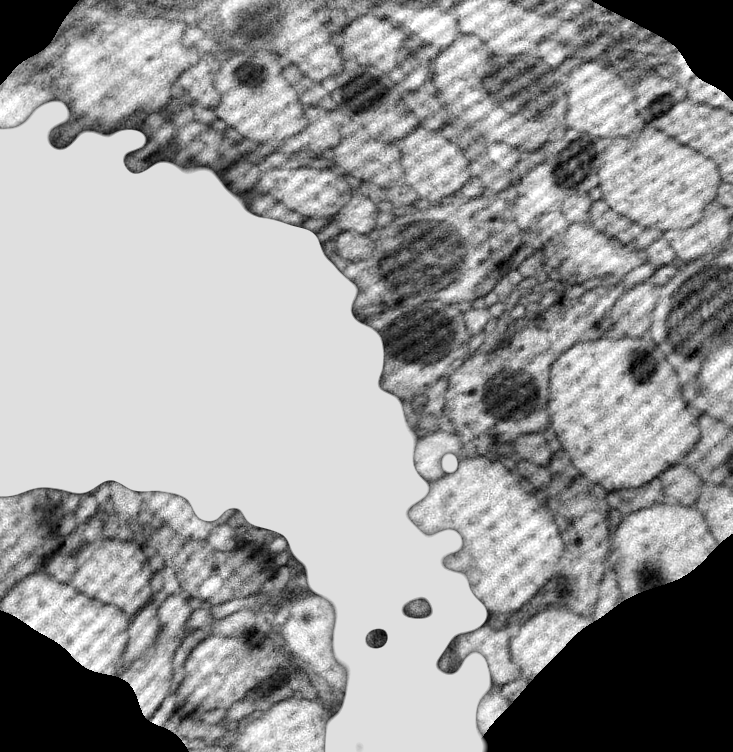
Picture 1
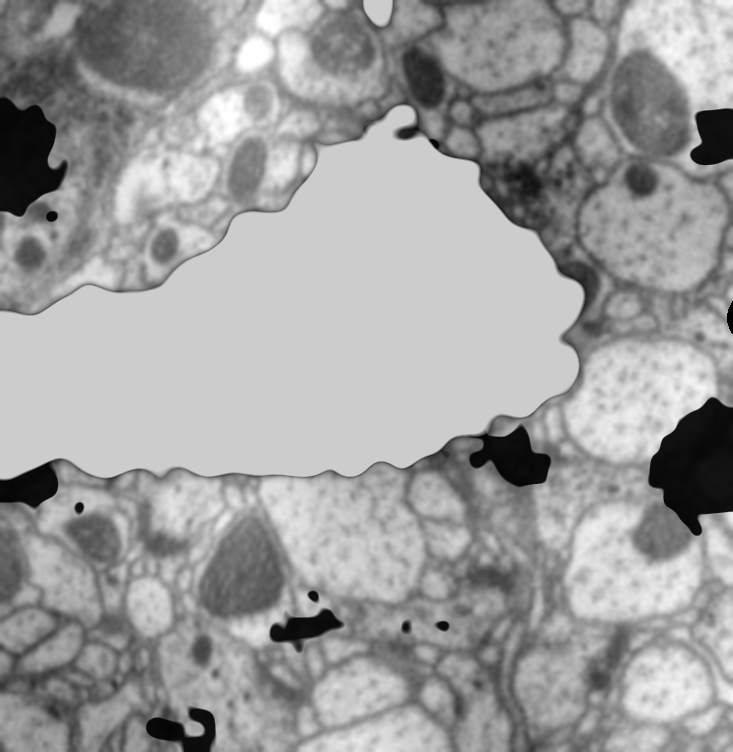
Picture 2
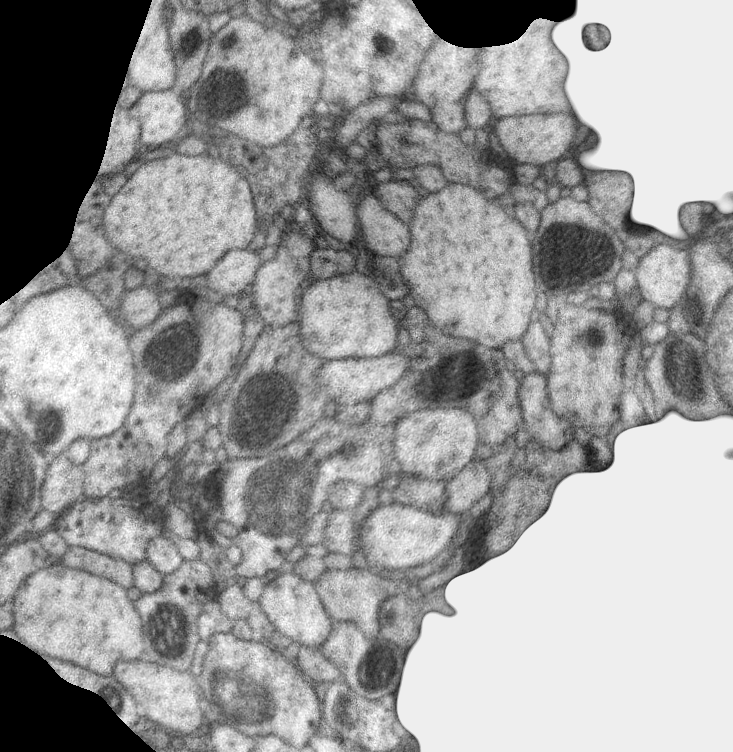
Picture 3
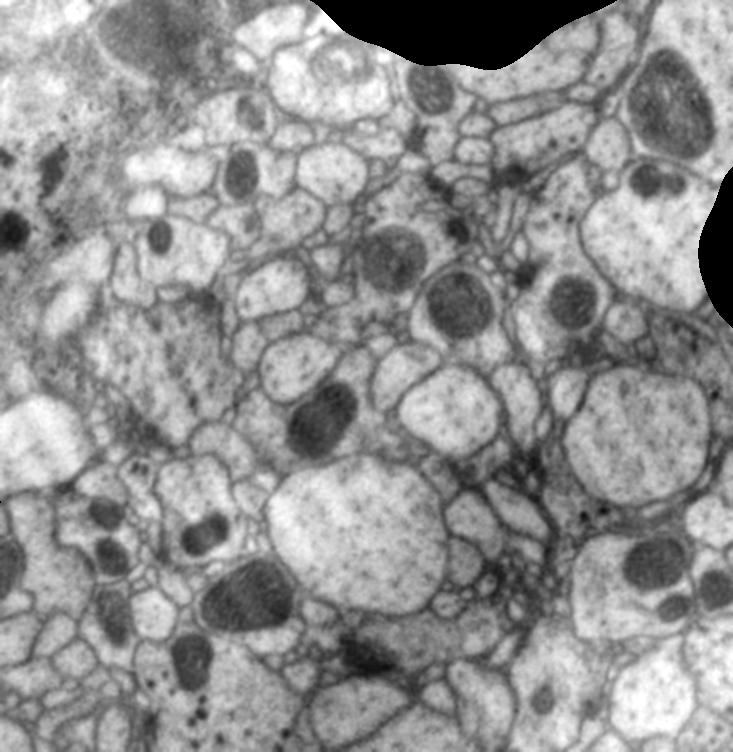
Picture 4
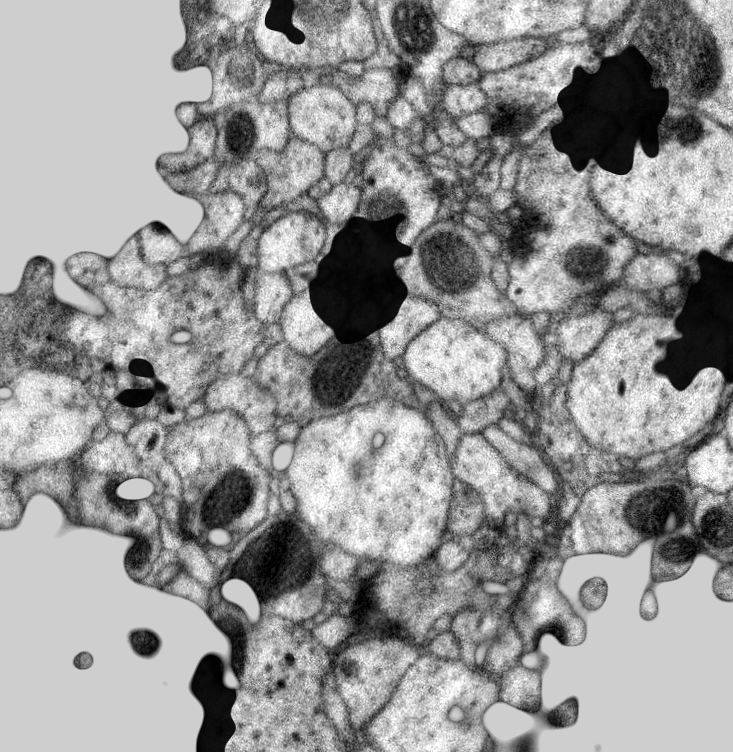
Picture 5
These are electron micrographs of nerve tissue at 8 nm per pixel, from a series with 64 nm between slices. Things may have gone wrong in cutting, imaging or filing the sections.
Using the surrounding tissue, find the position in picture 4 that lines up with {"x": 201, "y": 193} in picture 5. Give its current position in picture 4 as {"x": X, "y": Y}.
{"x": 196, "y": 220}

